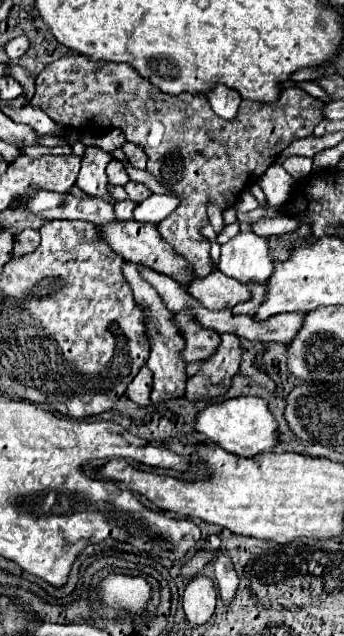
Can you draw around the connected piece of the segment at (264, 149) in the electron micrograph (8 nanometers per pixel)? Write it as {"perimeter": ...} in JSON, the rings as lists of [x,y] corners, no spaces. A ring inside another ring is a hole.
{"perimeter":[[[70,54],[64,56],[52,64],[48,64],[38,76],[36,76],[36,94],[32,98],[32,106],[44,110],[56,124],[82,130],[84,120],[92,128],[118,128],[124,132],[126,140],[140,146],[148,156],[148,172],[156,176],[166,188],[178,192],[180,206],[160,224],[156,224],[162,238],[174,246],[178,254],[182,254],[194,268],[198,278],[208,276],[212,272],[210,268],[210,242],[200,234],[200,228],[208,224],[206,206],[210,200],[214,200],[222,210],[234,206],[236,196],[246,188],[248,182],[258,180],[260,166],[272,166],[280,154],[294,138],[306,138],[312,134],[314,126],[324,120],[322,108],[324,102],[318,98],[306,94],[302,88],[286,88],[280,94],[280,100],[274,104],[258,104],[254,100],[242,100],[238,116],[234,120],[224,120],[214,114],[214,110],[208,104],[208,98],[202,94],[180,94],[170,96],[154,88],[148,80],[144,80],[130,64],[102,64],[92,62],[86,56]],[[162,124],[162,138],[158,144],[150,144],[150,126]]]}

